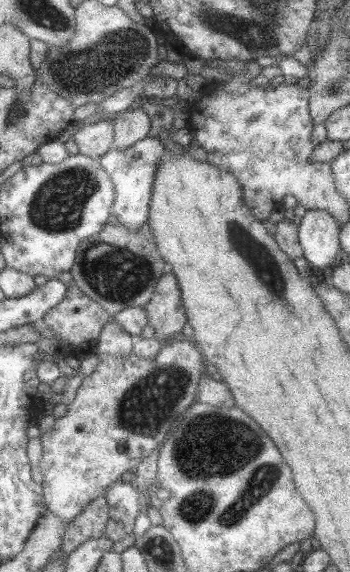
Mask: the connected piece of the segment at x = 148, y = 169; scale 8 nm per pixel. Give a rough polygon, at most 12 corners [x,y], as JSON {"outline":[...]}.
{"outline":[[146,136],[98,159],[114,189],[111,216],[128,231],[149,219],[165,154]]}

